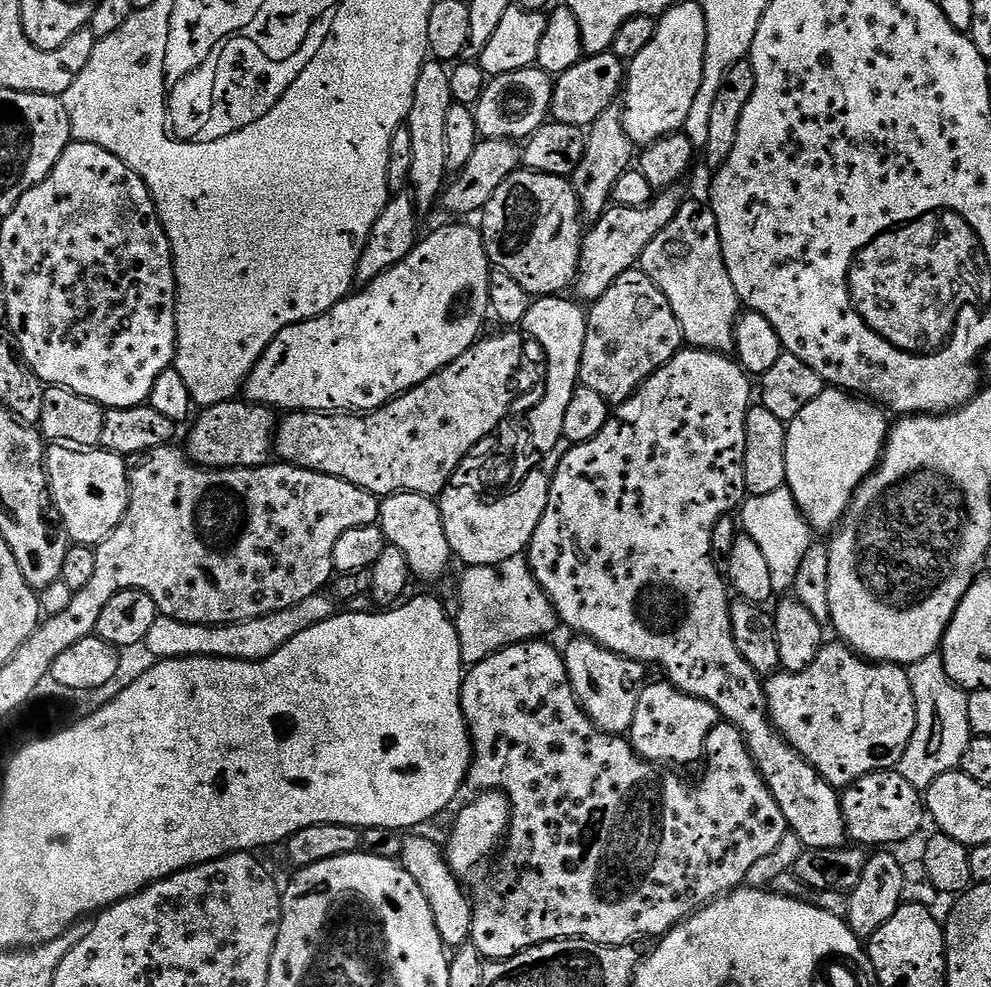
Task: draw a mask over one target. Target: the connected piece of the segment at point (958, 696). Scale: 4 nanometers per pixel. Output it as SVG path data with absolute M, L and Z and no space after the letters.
M943 655L922 658L922 662L907 665L906 671L916 703L916 725L898 771L906 782L926 790L942 774L959 769L962 754L966 754L966 746L972 741L970 717L966 715L968 692L946 674Z

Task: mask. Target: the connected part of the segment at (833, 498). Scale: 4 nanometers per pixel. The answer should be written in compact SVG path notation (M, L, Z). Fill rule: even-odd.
M825 390L787 425L786 486L817 533L831 533L839 525L858 486L880 463L890 431L887 418L885 409L867 399Z

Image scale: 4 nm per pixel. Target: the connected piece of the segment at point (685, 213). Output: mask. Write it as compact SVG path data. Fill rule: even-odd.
M685 199L670 226L663 228L654 242L646 246L639 267L656 283L658 290L666 294L684 339L691 347L725 354L733 351L736 321L741 315L742 305L722 258L718 222L707 203Z

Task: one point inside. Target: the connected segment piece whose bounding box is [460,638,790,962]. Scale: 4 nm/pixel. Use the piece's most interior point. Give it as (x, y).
(604, 846)

